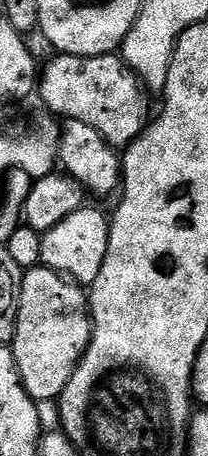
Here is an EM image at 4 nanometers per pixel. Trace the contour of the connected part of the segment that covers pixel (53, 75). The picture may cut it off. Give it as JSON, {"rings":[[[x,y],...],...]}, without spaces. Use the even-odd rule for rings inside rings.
{"rings":[[[66,53],[53,57],[44,66],[39,77],[39,97],[41,93],[51,112],[95,127],[95,131],[114,147],[127,147],[145,128],[150,116],[140,80],[142,78],[117,53],[98,57],[76,57]]]}

